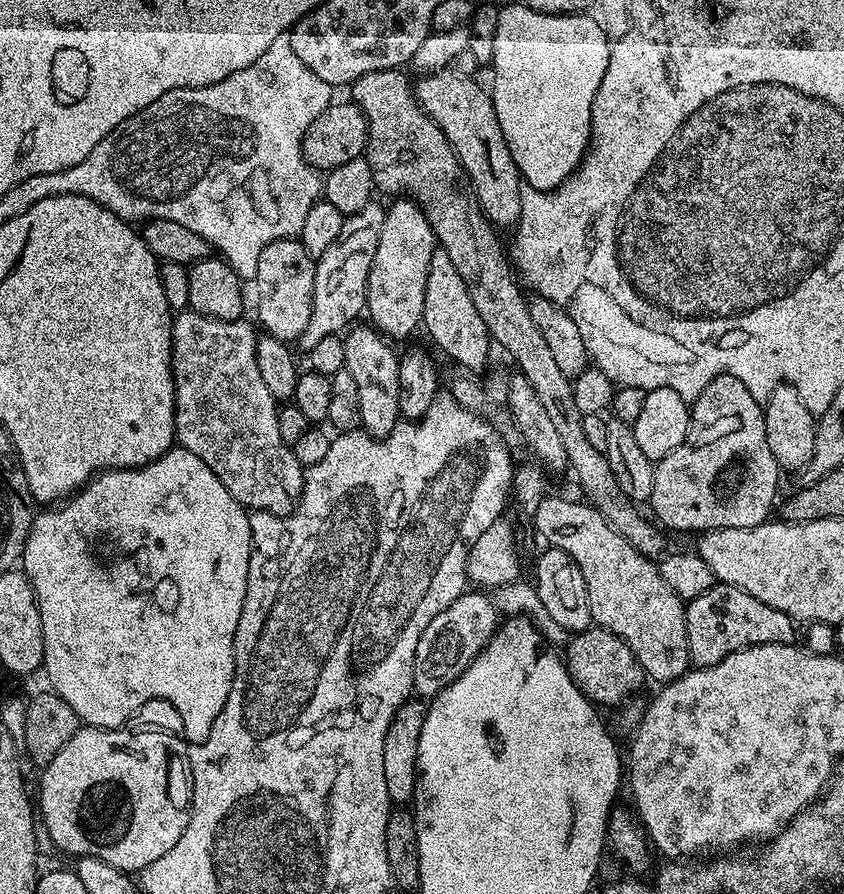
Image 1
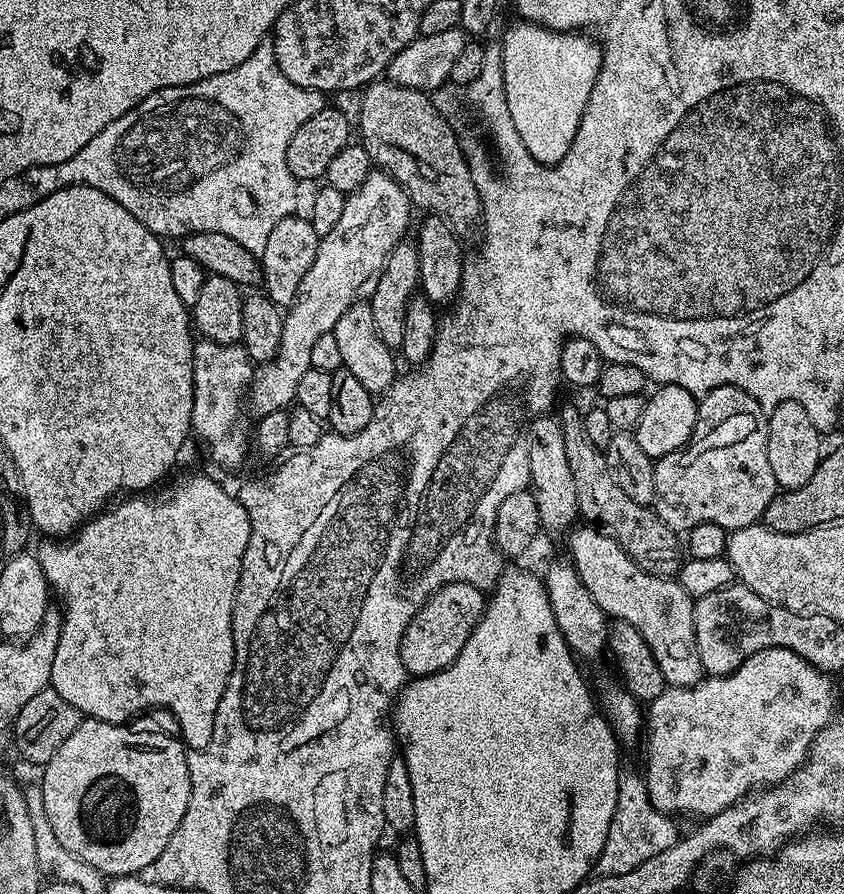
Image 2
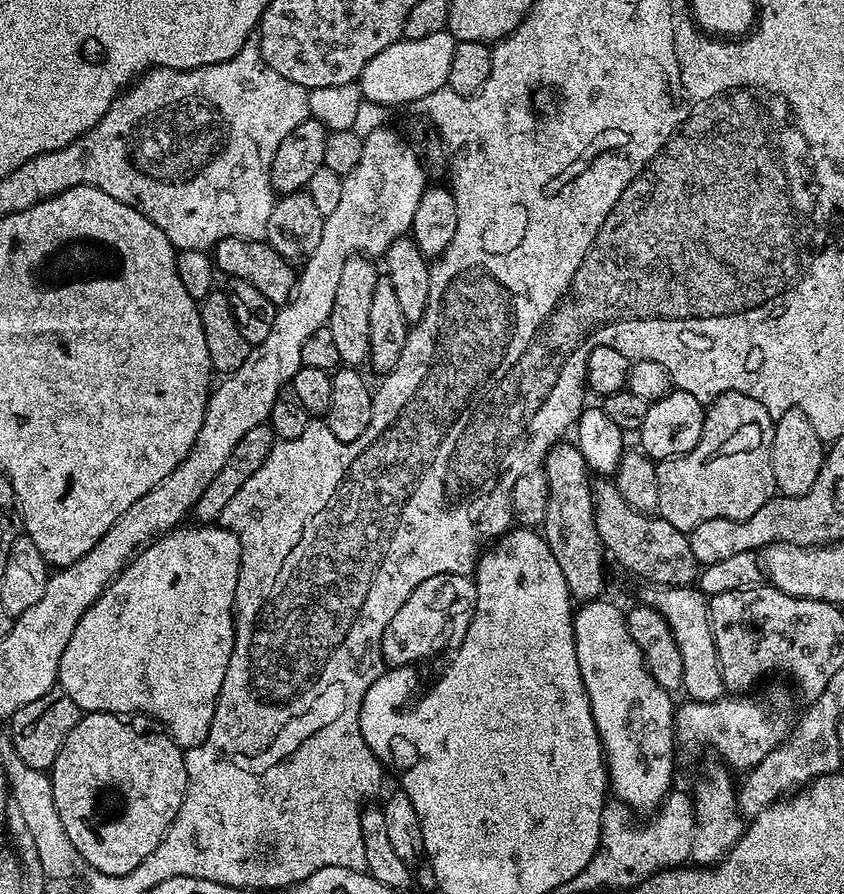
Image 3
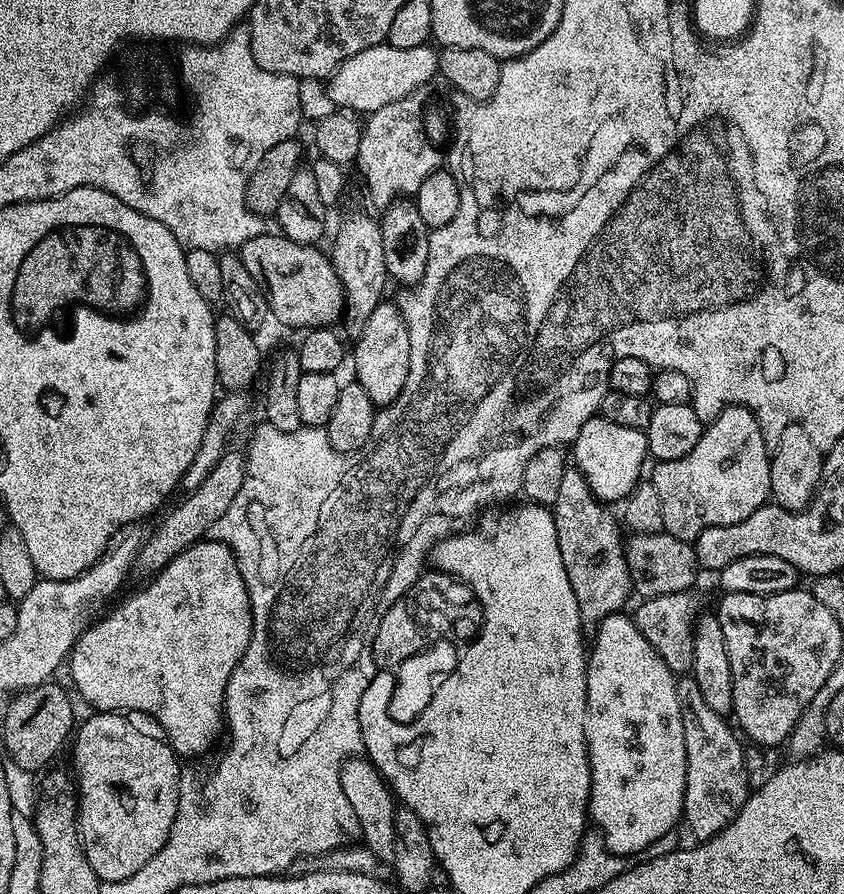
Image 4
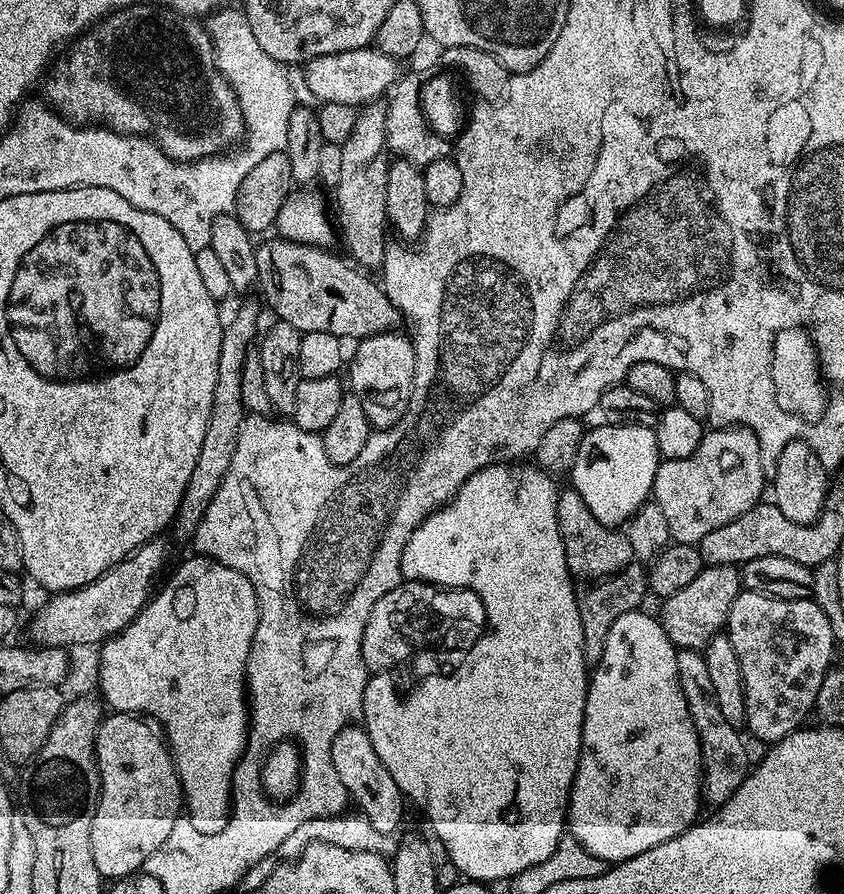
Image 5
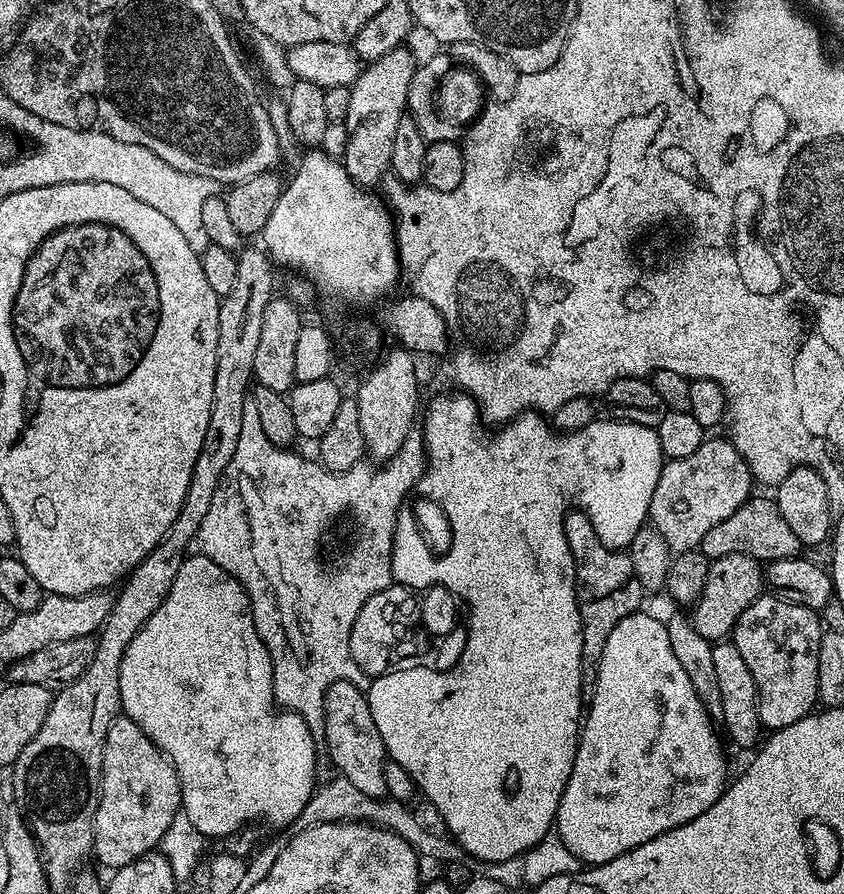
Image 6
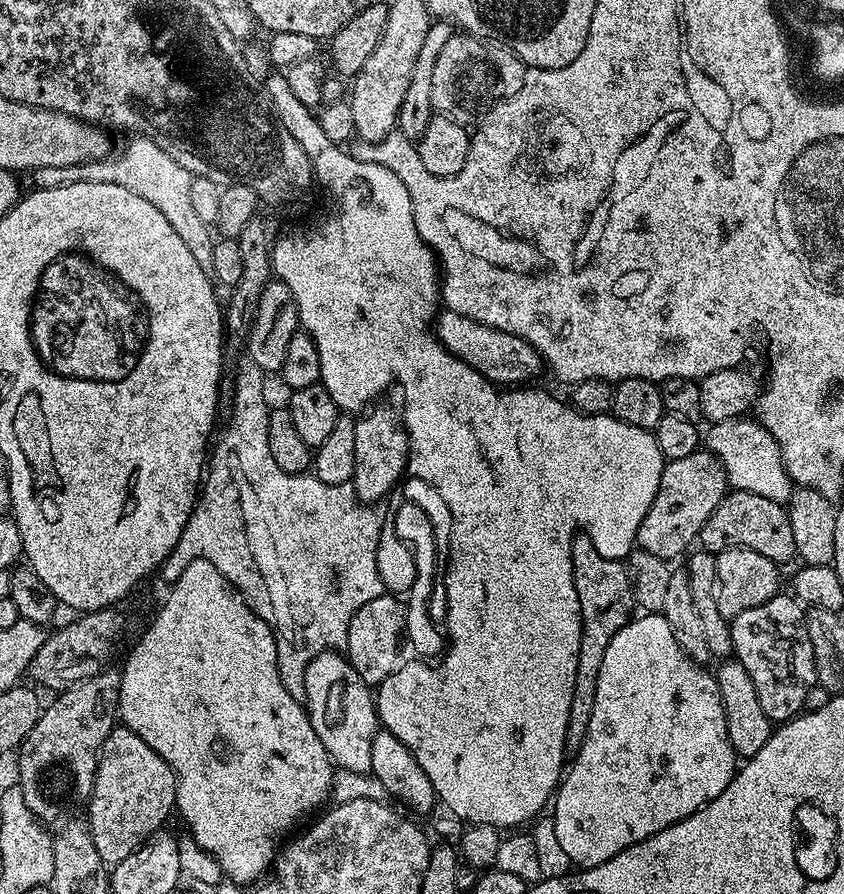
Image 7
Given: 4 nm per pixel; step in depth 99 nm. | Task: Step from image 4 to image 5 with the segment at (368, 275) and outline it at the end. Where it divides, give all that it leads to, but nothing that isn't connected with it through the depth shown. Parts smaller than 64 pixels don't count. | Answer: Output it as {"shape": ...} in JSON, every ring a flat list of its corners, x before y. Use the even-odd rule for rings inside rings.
{"shape":[[373,102,365,104,359,109,356,117,356,125,346,138,346,142,340,145,342,150,342,171,338,182,334,185,336,192,336,212,340,215,340,224,338,220,338,232,344,235,344,240,348,243,347,255,361,269,372,270,368,268,379,269,384,263,384,250,386,241,384,241,384,228,389,227,388,215,386,214,386,174,390,163,389,153,386,151,386,114,387,107,383,103]]}

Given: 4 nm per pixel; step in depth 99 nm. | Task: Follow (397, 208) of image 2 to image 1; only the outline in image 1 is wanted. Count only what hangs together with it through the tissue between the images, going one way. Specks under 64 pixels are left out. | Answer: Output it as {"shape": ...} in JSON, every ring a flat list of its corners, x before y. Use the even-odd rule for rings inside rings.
{"shape":[[373,202,367,204,361,212,345,219,342,226,342,234,340,239,334,242,334,246,330,246,330,250,326,250,316,260,316,277,314,278,314,298,312,299,312,313,310,314,310,322,306,324,306,330,300,335,298,341,301,349,307,350,314,347,321,338,327,336,335,336,343,333,345,329,353,323,352,320,356,315,365,311,368,303,368,275,370,274,370,266,374,262,374,254,376,247,380,241,382,228,384,226,385,209,379,208,379,203]]}

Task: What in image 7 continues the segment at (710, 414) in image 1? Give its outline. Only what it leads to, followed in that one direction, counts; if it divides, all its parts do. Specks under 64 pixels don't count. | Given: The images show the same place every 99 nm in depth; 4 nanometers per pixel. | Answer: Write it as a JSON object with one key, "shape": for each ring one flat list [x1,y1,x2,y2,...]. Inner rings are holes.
{"shape":[[697,450,686,458,667,461,658,494,654,494,654,502,650,502,650,510,646,510,642,526,638,526,638,547,669,562,675,561,675,556,683,557,693,547,691,544,697,543,702,526,706,526,706,518,714,514,718,502,722,502,729,490,726,470,719,458,708,450]]}

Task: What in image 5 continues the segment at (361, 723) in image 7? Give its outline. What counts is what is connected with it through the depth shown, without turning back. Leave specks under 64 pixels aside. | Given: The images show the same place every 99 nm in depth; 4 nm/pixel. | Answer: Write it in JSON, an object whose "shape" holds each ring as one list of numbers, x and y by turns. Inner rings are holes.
{"shape":[[360,726,344,728,332,743,332,761,338,778,342,778,342,786,346,786,355,807,370,820,374,830,395,833,395,828,404,816,406,798,398,790,394,778,390,778,390,770,382,766,382,758,378,758,374,751,374,742,370,742,370,734]]}

